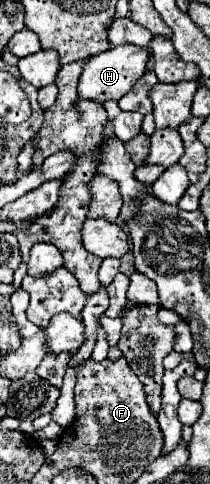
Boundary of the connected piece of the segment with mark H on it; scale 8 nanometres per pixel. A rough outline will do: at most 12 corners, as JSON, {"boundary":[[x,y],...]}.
{"boundary":[[118,45],[84,65],[78,95],[118,101],[146,73],[148,51]]}

